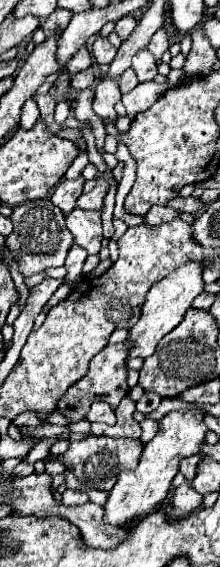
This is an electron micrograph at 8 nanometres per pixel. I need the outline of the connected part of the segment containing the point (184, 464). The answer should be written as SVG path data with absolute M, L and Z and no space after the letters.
M196 453L196 455L192 455L192 457L180 461L180 471L182 471L182 475L184 475L188 481L194 479L194 475L196 475L196 467L198 467L200 461L202 461L202 455L200 455L200 453Z

